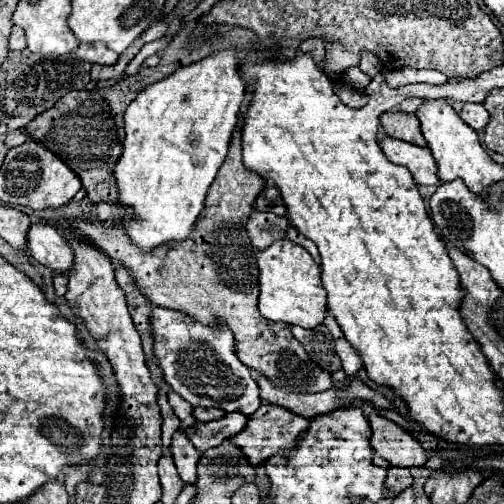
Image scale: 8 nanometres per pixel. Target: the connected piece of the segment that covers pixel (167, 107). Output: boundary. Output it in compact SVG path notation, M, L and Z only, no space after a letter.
M218 51L148 85L128 105L124 113L124 151L114 167L114 179L118 187L118 205L126 211L120 217L120 223L142 253L168 241L184 241L192 233L194 223L204 209L206 193L226 159L230 137L238 123L238 111L244 101L246 87L236 73L238 63L234 51Z

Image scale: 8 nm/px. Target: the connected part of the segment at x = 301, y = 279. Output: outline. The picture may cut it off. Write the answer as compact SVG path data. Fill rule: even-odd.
M288 237L274 241L268 249L258 251L256 263L260 269L260 315L270 321L284 321L290 325L300 325L312 329L324 321L326 315L326 291L320 281L320 267L314 263L312 255L302 247L292 243Z

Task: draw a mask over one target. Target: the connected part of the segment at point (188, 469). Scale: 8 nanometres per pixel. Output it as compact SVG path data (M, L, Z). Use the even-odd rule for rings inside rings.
M178 429L172 435L172 457L178 469L178 475L182 477L184 483L194 483L196 481L196 463L200 459L200 451L192 445L192 441L188 441L188 435L184 433L184 429Z

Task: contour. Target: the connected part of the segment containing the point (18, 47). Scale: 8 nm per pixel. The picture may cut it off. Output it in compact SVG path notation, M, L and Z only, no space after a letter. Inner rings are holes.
M20 27L12 29L8 45L10 45L10 51L22 51L26 47L26 37L24 37L24 31Z

